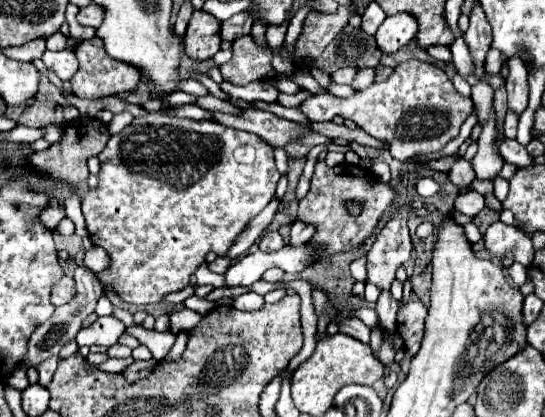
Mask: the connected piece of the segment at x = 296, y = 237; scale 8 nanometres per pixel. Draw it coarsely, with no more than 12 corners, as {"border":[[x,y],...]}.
{"border":[[299,220],[291,226],[291,244],[305,244],[313,226]]}

